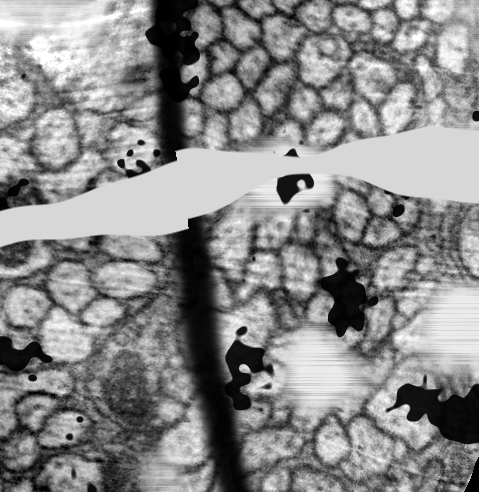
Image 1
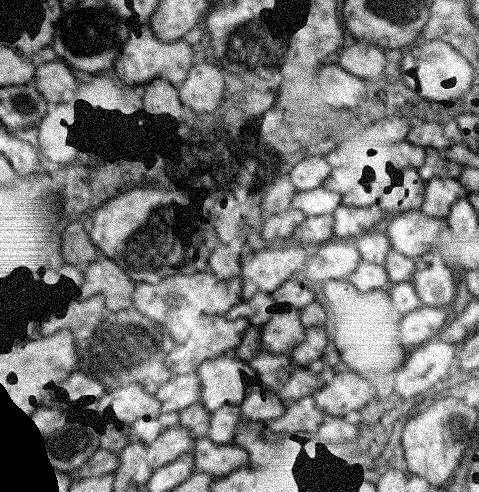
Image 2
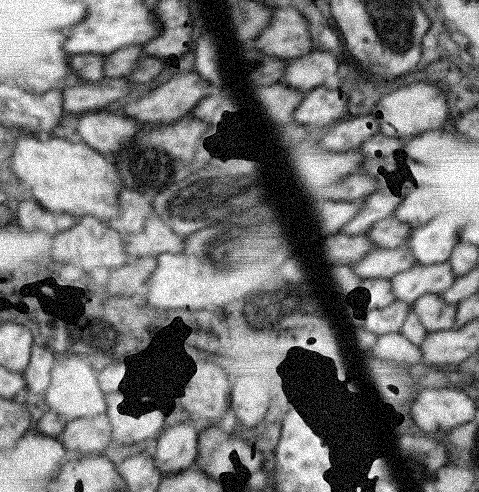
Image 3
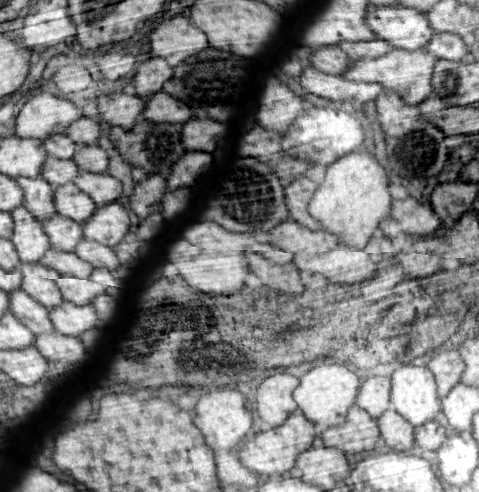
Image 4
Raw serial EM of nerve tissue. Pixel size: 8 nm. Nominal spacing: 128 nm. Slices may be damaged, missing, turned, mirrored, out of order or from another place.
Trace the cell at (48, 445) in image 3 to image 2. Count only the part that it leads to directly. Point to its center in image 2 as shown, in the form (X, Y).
(8, 66)

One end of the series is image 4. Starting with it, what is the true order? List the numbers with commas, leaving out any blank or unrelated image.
4, 3, 1, 2

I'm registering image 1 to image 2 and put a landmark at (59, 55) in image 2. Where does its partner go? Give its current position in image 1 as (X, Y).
(12, 279)

